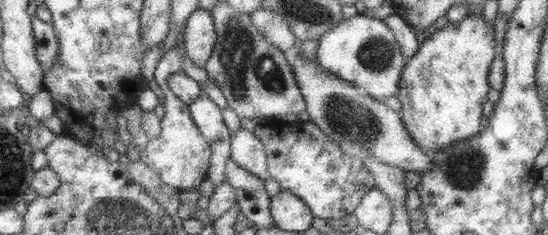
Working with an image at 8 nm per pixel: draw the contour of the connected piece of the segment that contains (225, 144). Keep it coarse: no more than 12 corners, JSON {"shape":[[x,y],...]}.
{"shape":[[204,92],[189,107],[211,148],[206,177],[225,179],[231,132]]}

